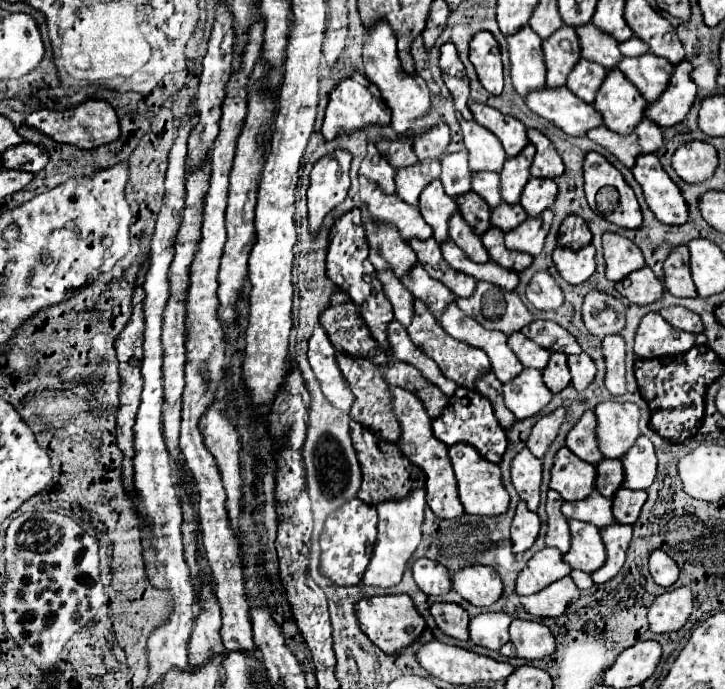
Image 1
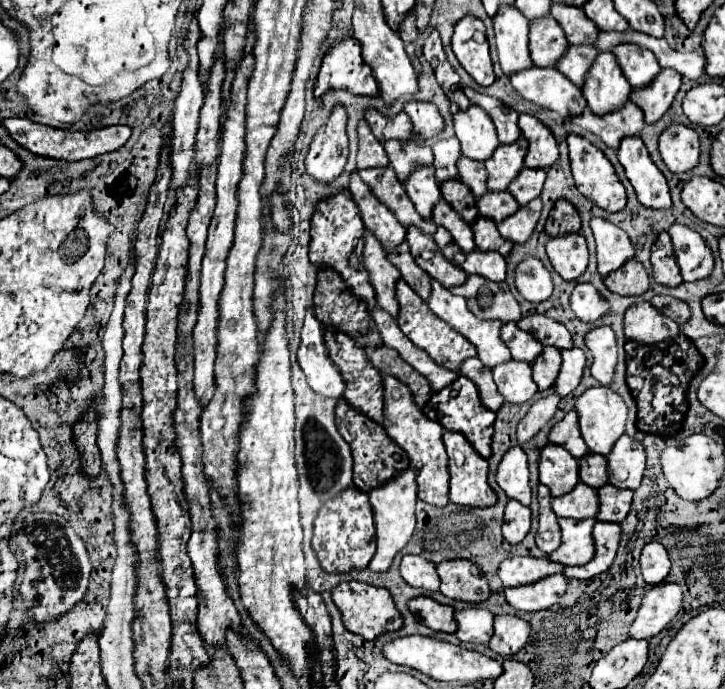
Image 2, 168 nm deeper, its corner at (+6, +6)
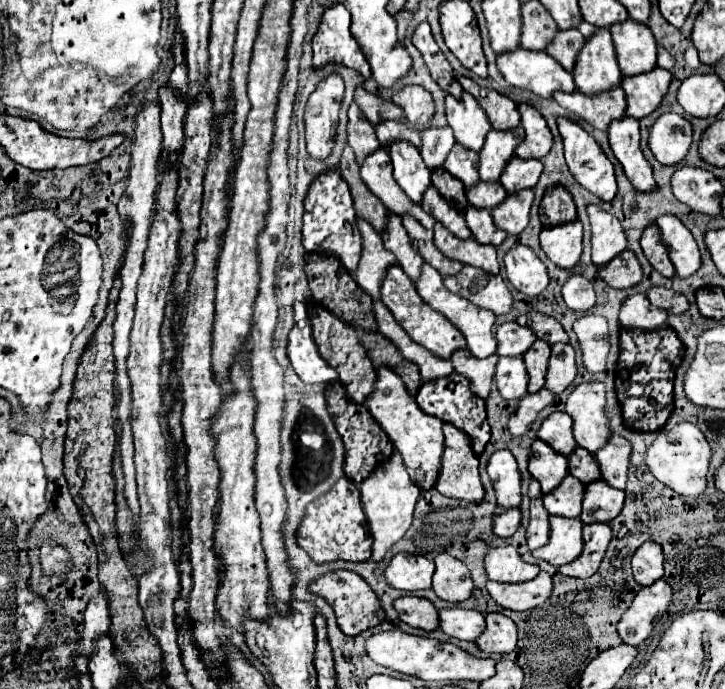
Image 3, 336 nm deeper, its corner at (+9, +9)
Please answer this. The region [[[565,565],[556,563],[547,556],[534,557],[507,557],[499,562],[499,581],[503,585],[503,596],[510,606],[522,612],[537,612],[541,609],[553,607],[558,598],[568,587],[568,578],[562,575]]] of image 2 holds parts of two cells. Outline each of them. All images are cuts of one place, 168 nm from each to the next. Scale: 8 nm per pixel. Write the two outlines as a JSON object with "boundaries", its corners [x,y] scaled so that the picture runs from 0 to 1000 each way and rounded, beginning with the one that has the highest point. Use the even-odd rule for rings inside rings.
{"boundaries":[[[[754,807],[737,808],[699,808],[688,816],[688,843],[694,853],[731,849],[761,833],[775,832],[779,820],[767,817]]],[[[775,832],[761,833],[731,849],[694,853],[694,865],[712,885],[741,888],[763,881],[781,858],[783,843]]]]}

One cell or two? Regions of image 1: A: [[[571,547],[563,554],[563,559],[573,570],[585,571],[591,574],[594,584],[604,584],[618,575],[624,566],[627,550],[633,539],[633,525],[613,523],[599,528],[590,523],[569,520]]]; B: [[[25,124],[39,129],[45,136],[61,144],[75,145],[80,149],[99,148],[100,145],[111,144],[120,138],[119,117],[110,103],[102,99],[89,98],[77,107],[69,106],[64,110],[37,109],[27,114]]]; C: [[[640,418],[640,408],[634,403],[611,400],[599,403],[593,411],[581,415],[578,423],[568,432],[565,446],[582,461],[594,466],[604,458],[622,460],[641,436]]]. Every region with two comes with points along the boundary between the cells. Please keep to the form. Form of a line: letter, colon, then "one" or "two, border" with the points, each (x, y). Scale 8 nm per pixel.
A: two, border (600, 528), (599, 533), (601, 541), (605, 546), (606, 556), (601, 566), (591, 574)
B: one
C: two, border (593, 411), (596, 420), (595, 437), (597, 447), (604, 457)

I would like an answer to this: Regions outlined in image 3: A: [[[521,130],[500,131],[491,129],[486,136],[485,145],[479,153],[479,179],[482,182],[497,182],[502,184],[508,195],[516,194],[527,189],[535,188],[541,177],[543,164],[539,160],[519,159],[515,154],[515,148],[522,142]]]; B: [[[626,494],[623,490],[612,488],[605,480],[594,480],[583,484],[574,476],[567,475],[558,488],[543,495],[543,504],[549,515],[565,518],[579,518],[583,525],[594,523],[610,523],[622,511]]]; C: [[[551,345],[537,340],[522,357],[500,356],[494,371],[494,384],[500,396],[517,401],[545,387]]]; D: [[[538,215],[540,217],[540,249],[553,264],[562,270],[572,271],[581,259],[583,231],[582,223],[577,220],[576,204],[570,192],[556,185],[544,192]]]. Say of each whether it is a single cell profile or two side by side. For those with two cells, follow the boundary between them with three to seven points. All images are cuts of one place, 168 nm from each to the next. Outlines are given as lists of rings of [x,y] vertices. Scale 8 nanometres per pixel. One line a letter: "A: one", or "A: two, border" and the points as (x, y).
A: two, border (515, 154), (502, 170), (498, 180)
B: two, border (586, 484), (582, 501), (579, 517)
C: two, border (522, 356), (528, 375), (528, 392)
D: two, border (576, 220), (559, 225), (541, 227)

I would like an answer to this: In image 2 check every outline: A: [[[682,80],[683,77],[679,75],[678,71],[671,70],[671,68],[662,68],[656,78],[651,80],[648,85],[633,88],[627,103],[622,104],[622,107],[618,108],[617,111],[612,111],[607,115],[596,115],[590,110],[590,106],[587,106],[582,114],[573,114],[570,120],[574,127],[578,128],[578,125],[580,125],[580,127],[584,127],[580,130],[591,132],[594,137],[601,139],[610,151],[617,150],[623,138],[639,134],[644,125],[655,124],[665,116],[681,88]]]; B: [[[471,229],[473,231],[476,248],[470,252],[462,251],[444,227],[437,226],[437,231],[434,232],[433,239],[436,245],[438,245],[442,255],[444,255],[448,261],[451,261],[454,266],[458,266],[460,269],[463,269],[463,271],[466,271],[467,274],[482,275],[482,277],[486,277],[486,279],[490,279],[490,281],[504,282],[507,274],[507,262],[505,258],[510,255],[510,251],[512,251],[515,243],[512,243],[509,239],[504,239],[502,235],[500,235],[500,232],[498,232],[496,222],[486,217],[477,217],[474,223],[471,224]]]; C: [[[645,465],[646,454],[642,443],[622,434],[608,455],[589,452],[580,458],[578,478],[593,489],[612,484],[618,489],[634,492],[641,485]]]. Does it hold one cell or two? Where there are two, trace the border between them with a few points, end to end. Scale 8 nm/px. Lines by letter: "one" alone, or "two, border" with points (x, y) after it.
A: two, border (628, 100), (631, 100), (637, 106), (647, 123)
B: two, border (476, 248), (480, 250), (496, 250), (504, 258)
C: two, border (605, 456), (607, 480), (609, 483)

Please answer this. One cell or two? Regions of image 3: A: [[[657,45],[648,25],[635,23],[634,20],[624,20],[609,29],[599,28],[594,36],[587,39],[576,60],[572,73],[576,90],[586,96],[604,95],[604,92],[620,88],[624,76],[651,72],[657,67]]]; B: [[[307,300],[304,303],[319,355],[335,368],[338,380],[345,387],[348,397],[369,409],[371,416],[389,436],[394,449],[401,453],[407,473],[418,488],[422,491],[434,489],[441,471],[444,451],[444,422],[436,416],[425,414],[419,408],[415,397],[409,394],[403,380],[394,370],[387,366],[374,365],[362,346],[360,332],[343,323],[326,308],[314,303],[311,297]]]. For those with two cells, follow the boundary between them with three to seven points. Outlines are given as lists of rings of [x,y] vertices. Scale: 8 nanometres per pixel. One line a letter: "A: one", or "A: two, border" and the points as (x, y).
A: two, border (609, 29), (618, 68), (623, 76)
B: two, border (375, 366), (375, 384), (364, 404)

